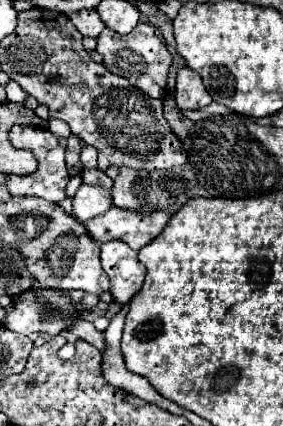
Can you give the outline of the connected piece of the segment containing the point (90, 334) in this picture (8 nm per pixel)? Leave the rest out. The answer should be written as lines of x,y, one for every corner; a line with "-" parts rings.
77,316
77,320
73,320
73,324
69,324
67,330
69,330
71,334
75,334
77,338
83,338
83,340
91,342
95,348
99,348
99,350
103,352
103,348
105,348
105,344
103,344
103,336
101,336
101,332
95,330
93,322
89,322
89,320

